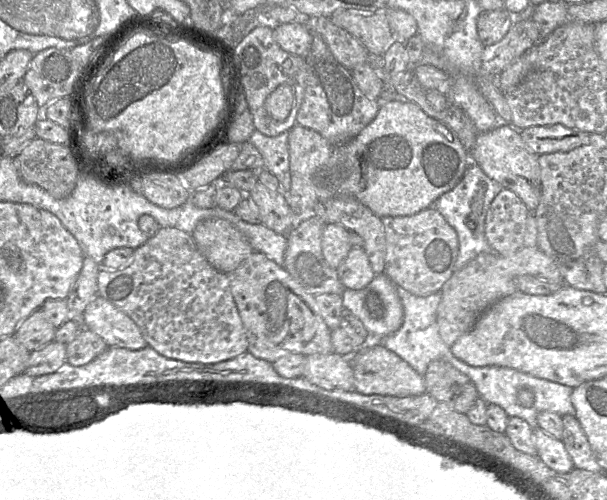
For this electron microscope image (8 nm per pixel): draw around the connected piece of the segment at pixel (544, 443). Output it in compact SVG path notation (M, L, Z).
M539 427L533 428L536 454L551 469L559 473L567 473L574 468L564 443Z

